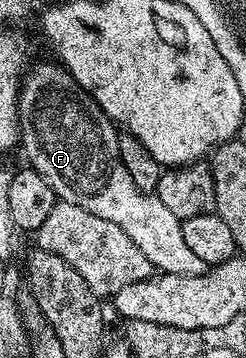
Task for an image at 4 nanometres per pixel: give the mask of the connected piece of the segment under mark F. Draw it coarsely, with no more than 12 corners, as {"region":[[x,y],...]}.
{"region":[[41,62],[19,146],[60,201],[123,228],[154,271],[202,274],[181,219],[139,189],[118,127]]}

